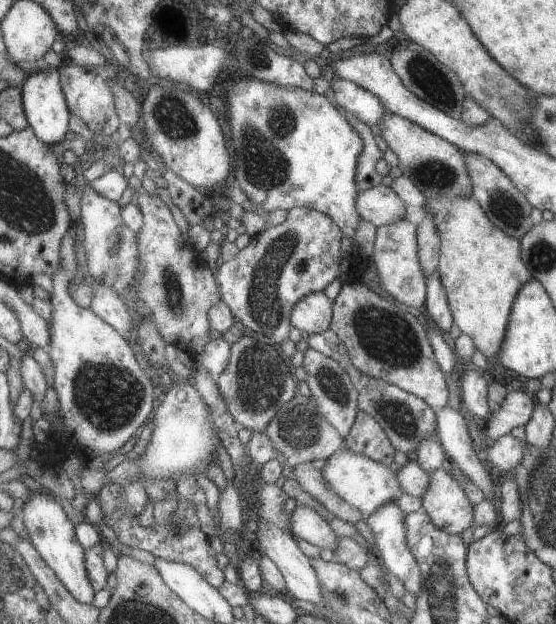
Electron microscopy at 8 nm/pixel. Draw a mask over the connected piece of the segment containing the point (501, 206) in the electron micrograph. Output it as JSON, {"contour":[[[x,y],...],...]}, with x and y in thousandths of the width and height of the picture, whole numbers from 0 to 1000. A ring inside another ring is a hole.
{"contour":[[[829,244],[835,271],[847,292],[845,316],[858,321],[876,351],[914,378],[935,385],[959,357],[951,349],[955,330],[944,314],[926,303],[923,292],[876,252],[856,245]]]}

